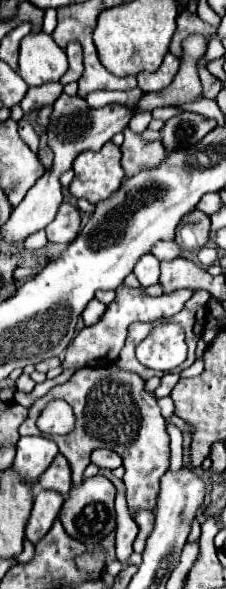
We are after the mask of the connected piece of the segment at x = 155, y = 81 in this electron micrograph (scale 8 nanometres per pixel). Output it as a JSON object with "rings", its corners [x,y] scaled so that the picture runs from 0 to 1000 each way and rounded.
{"rings":[[[743,90],[743,93],[726,97],[726,107],[708,110],[699,121],[681,121],[681,124],[611,124],[611,127],[602,127],[611,148],[619,148],[637,158],[717,154],[717,151],[735,151],[735,148],[770,138],[770,131],[779,131],[779,124],[788,124],[788,114],[796,114],[796,100],[770,97],[761,90]]]}

